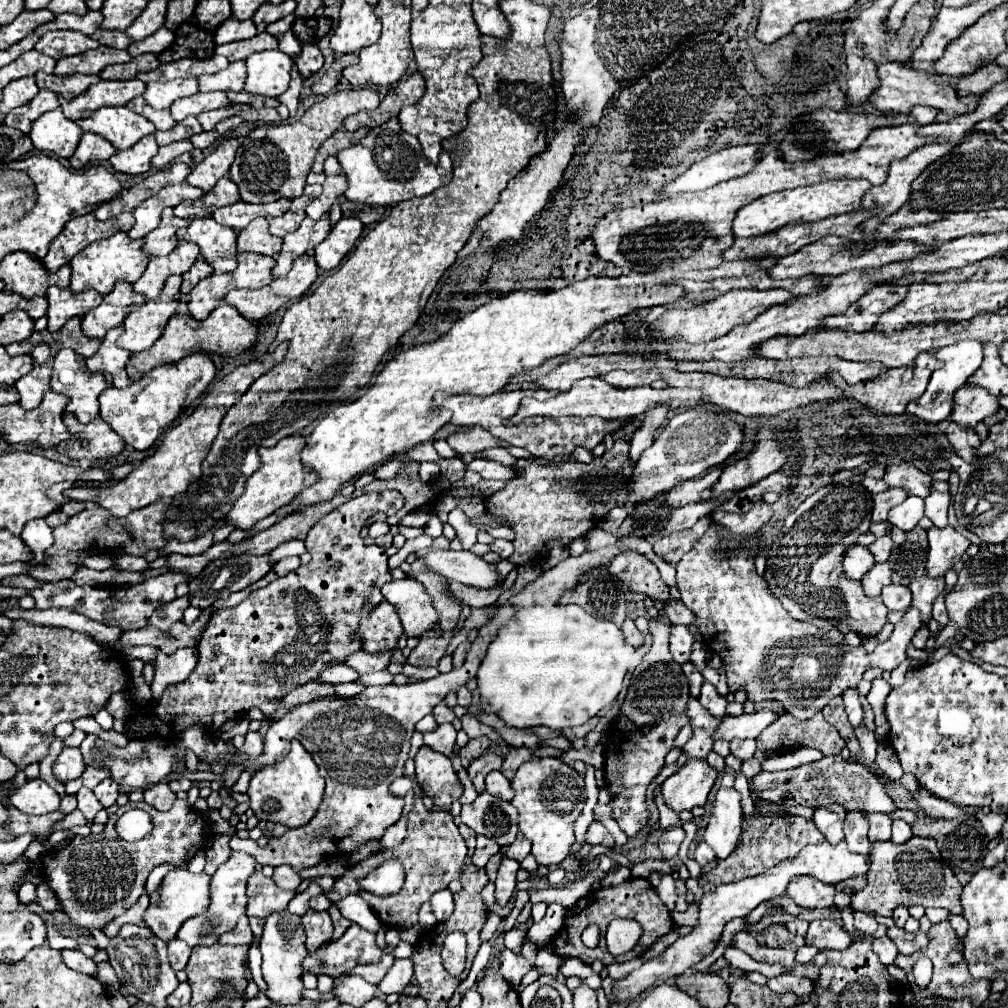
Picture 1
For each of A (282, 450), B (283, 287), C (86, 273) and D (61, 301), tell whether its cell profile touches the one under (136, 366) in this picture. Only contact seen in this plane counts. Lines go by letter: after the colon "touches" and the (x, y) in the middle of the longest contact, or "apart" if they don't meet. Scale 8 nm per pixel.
A: apart
B: touches (239, 311)
C: apart
D: apart

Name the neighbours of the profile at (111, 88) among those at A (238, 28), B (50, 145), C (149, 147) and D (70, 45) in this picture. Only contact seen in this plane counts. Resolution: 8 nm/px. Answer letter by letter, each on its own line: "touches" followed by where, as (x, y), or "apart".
A: apart
B: touches (65, 115)
C: apart
D: apart

